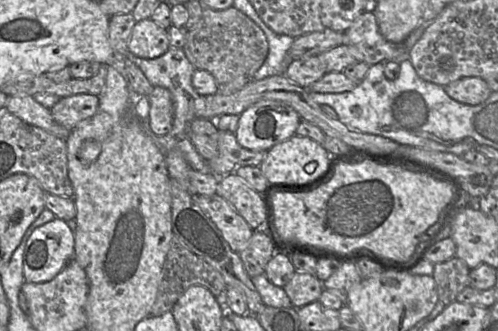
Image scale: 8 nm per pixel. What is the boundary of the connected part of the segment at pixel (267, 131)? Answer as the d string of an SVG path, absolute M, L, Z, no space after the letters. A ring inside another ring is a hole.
M261 100L239 115L234 133L242 147L266 152L294 136L300 121L300 115L288 104Z

